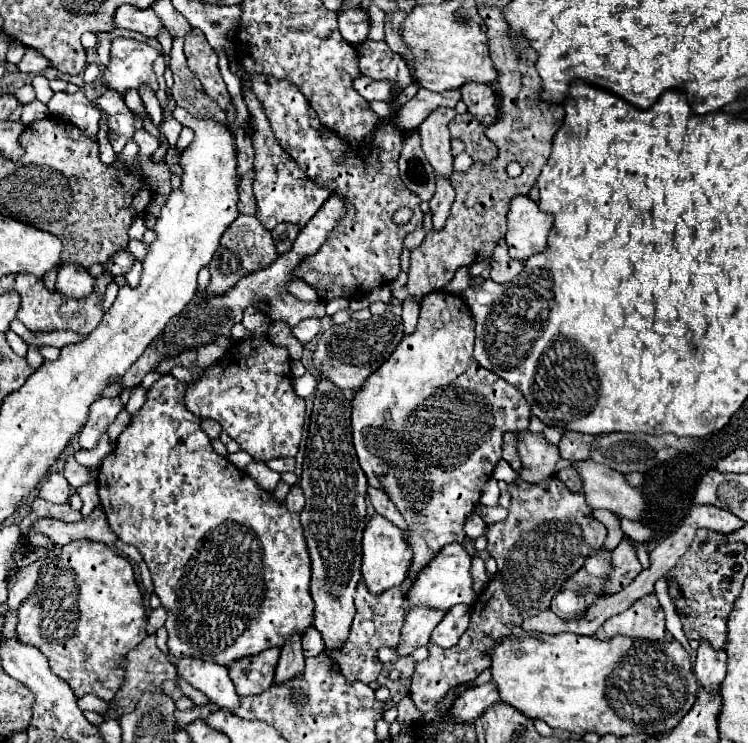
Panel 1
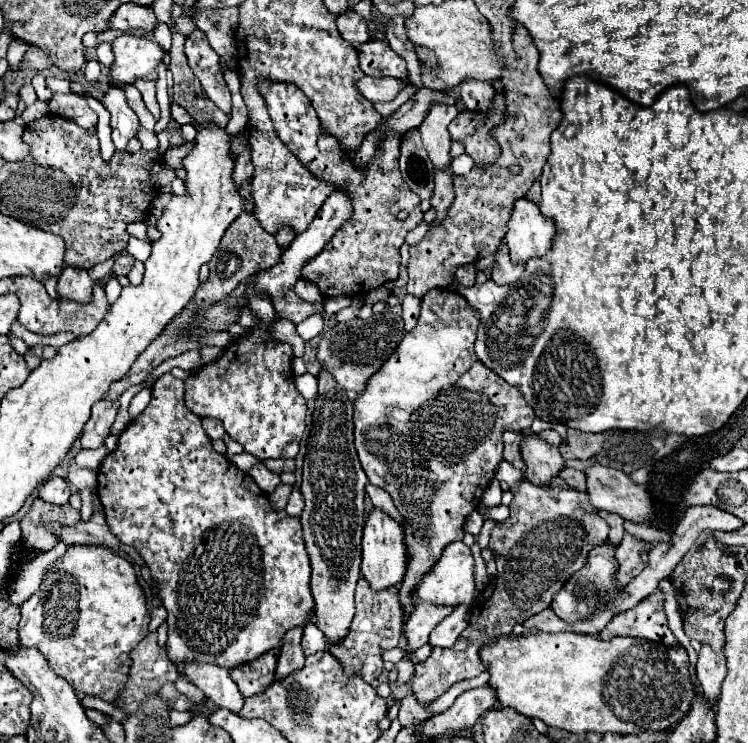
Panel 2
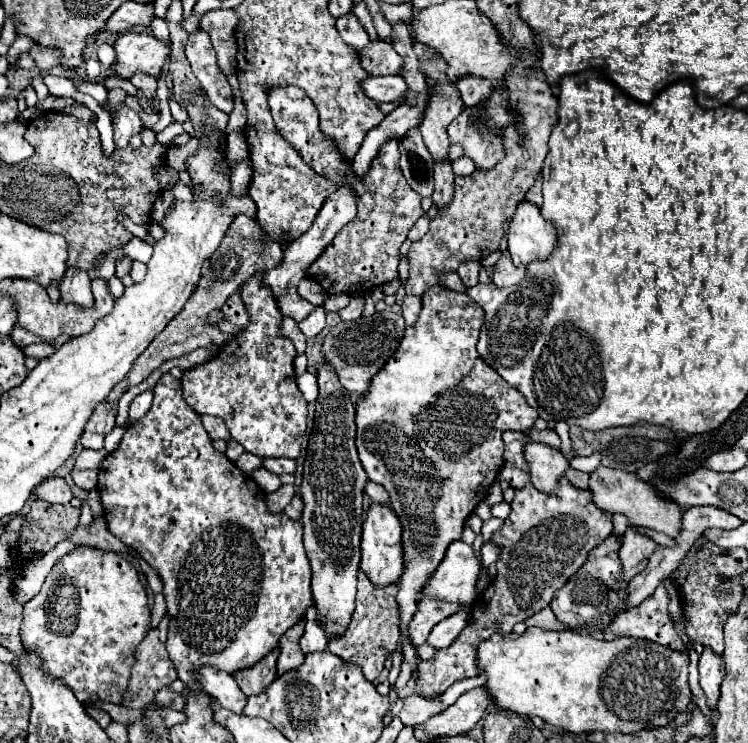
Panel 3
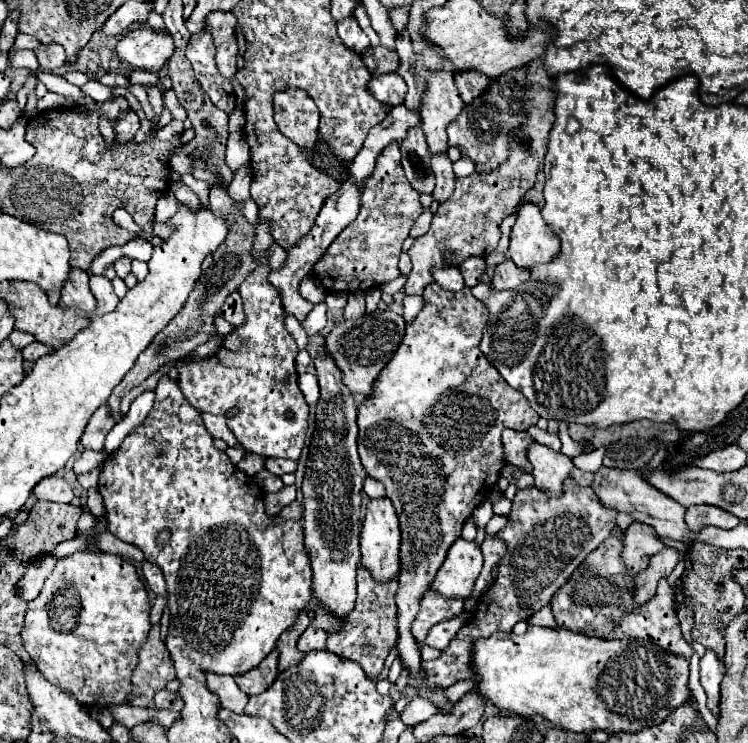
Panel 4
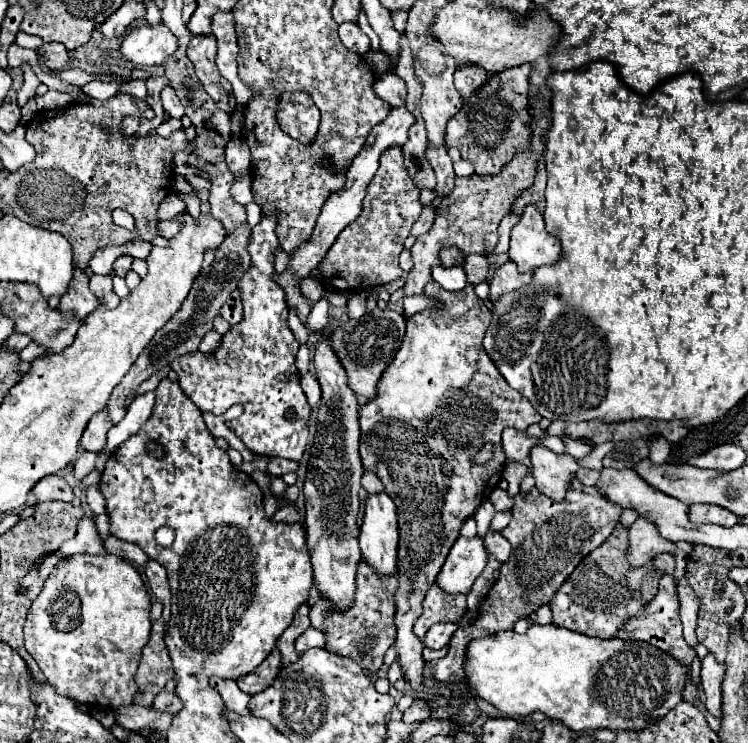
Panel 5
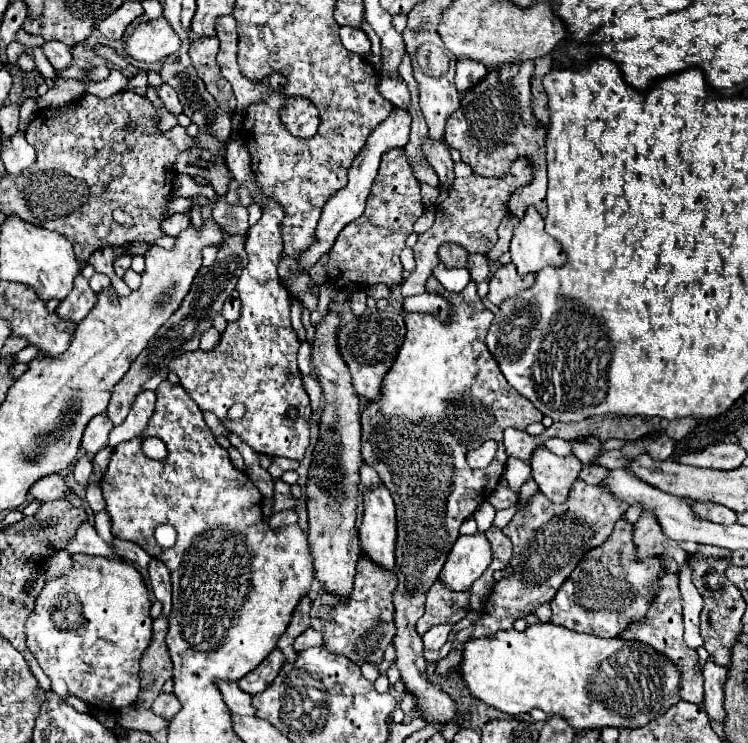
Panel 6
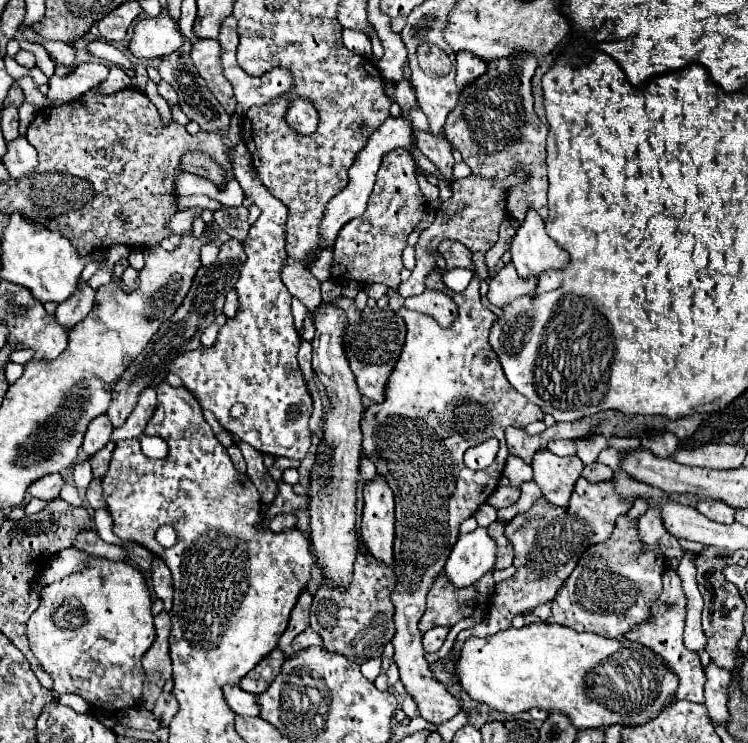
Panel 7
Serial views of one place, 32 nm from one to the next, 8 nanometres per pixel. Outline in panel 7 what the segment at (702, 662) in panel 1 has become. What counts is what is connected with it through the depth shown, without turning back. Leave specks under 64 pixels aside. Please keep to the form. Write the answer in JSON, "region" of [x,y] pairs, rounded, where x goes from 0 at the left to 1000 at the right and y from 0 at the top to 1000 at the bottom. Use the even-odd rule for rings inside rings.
{"region":[[[947,894],[941,899],[944,921],[941,921],[941,937],[944,937],[944,953],[952,974],[971,974],[973,972],[973,921],[979,915],[979,907],[968,899],[960,899],[957,894]]]}

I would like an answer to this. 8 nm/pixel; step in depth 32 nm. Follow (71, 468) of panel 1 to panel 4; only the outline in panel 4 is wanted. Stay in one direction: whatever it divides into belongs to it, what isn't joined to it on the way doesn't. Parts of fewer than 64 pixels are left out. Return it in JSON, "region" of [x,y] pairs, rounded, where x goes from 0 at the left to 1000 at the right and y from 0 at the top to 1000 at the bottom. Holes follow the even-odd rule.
{"region":[[[128,630],[128,633],[123,633],[120,638],[107,638],[107,641],[102,641],[102,646],[104,646],[104,651],[107,651],[112,659],[120,659],[120,657],[128,657],[128,654],[131,654],[131,638],[134,638],[134,633]]]}

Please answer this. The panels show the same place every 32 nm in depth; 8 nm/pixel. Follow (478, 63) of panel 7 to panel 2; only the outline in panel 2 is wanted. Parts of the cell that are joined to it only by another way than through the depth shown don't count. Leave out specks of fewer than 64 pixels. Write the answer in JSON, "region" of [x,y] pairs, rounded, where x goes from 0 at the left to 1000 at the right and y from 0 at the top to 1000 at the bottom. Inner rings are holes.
{"region":[[[620,108],[612,116],[612,121],[623,145],[636,151],[652,151],[658,143],[658,132],[663,127],[655,110],[639,110],[639,108]]]}

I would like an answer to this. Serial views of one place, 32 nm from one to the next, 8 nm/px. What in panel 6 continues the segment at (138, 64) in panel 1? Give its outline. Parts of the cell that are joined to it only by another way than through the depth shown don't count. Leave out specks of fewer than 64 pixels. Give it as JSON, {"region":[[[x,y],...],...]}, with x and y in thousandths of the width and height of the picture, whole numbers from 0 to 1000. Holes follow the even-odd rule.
{"region":[[[219,24],[193,30],[179,38],[166,57],[166,73],[182,83],[211,83],[241,65],[241,51],[233,46]]]}

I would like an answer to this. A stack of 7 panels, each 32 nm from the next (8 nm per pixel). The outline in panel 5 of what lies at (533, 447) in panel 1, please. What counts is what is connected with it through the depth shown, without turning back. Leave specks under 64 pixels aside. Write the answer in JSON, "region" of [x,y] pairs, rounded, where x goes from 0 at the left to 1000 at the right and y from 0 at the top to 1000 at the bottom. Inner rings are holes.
{"region":[[[725,598],[711,603],[709,619],[711,619],[711,641],[717,646],[717,657],[738,673],[751,673],[759,659],[759,649],[775,630],[770,619],[759,611],[743,611],[727,603]]]}

